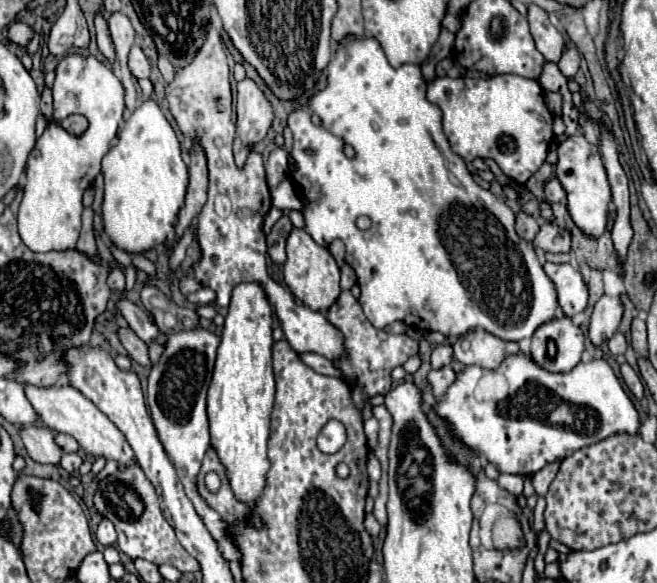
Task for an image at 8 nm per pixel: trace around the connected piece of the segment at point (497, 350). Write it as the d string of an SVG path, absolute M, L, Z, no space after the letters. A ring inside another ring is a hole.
M472 330L456 340L454 358L466 366L484 366L484 368L498 368L506 354L518 352L516 342L506 342L486 330Z

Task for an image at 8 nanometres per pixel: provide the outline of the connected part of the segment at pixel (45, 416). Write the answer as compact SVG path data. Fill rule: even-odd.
M24 384L24 394L28 398L28 402L34 406L34 410L38 412L40 420L54 432L64 432L76 438L78 446L90 454L90 456L102 456L106 460L116 460L120 462L120 466L130 466L134 464L134 452L130 448L130 444L126 442L124 434L110 422L110 418L100 412L86 396L82 396L78 390L74 390L68 384L54 384L54 386L32 386L32 384Z

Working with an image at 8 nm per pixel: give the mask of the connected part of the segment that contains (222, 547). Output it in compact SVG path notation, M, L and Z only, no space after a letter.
M230 540L217 541L221 555L227 560L240 560L239 550L231 543Z

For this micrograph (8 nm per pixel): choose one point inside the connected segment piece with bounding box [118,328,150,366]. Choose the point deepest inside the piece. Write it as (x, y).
(136, 348)

